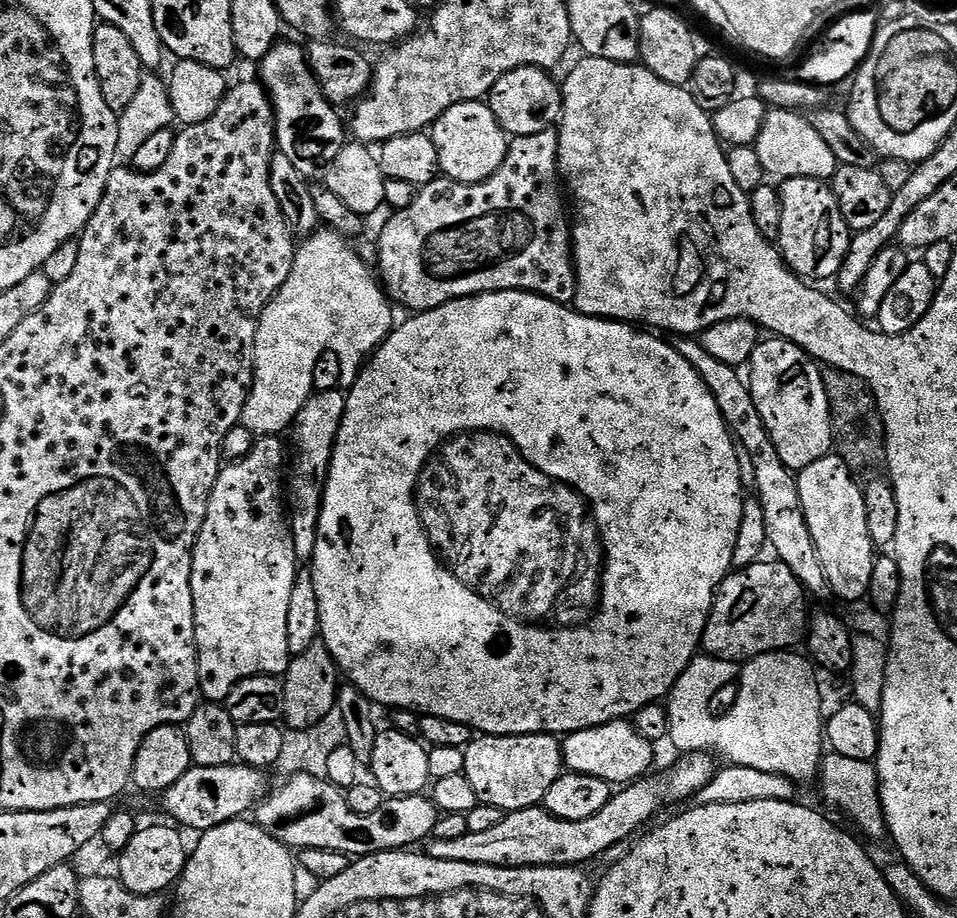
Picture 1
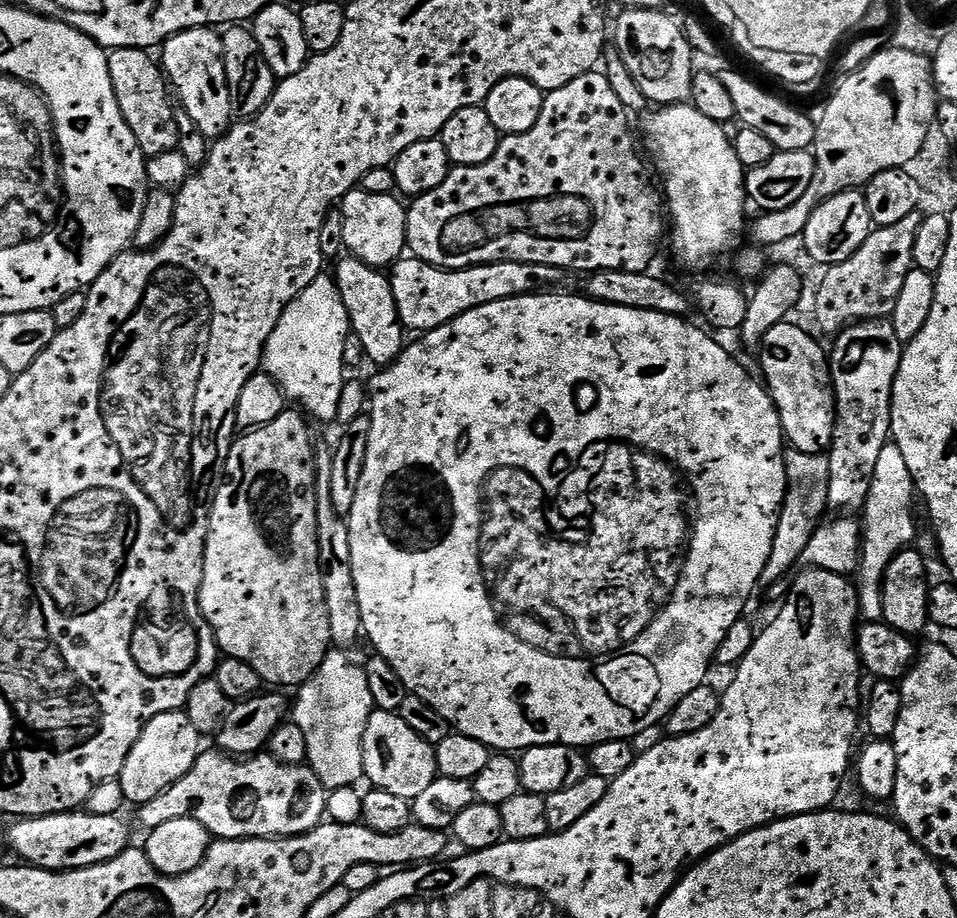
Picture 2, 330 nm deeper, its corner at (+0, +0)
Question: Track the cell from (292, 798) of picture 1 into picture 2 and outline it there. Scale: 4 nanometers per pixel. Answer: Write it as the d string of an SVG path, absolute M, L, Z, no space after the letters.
M220 750L201 751L193 766L185 776L178 778L158 798L139 805L140 824L144 830L163 826L174 818L194 818L206 826L209 837L218 840L259 840L261 838L283 838L304 836L320 827L328 810L329 790L316 777L312 768L304 764L284 764L267 754L249 755L247 758L233 758Z

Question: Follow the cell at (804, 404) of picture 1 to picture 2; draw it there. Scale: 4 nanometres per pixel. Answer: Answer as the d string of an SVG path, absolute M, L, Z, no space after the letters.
M785 322L774 326L765 334L763 342L758 346L760 352L760 368L764 371L763 383L772 395L774 406L780 415L784 427L784 439L795 451L802 454L825 455L829 451L835 436L836 396L833 392L832 374L829 372L829 357L826 348L815 340L808 332L800 329L799 323Z

